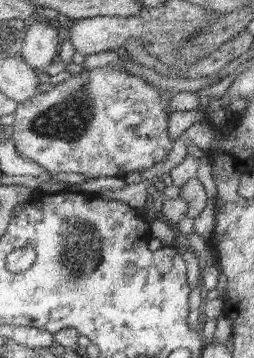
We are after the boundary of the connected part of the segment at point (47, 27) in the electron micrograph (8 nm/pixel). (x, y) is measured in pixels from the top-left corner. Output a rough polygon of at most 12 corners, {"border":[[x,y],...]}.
{"border":[[36,20],[20,56],[42,71],[59,56],[62,28]]}

